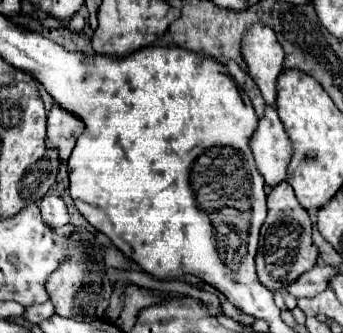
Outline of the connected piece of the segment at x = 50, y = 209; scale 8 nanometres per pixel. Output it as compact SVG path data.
M45 196L39 202L41 208L41 216L45 220L45 224L49 224L51 228L61 228L69 222L69 214L67 214L67 206L59 196Z

